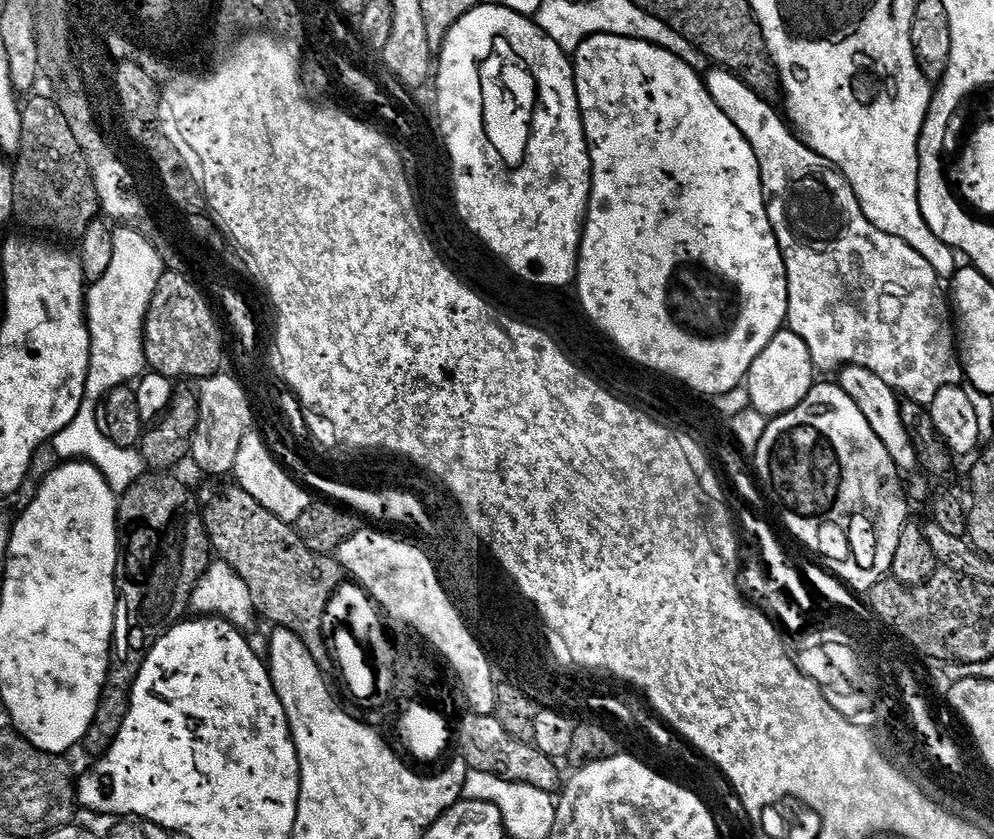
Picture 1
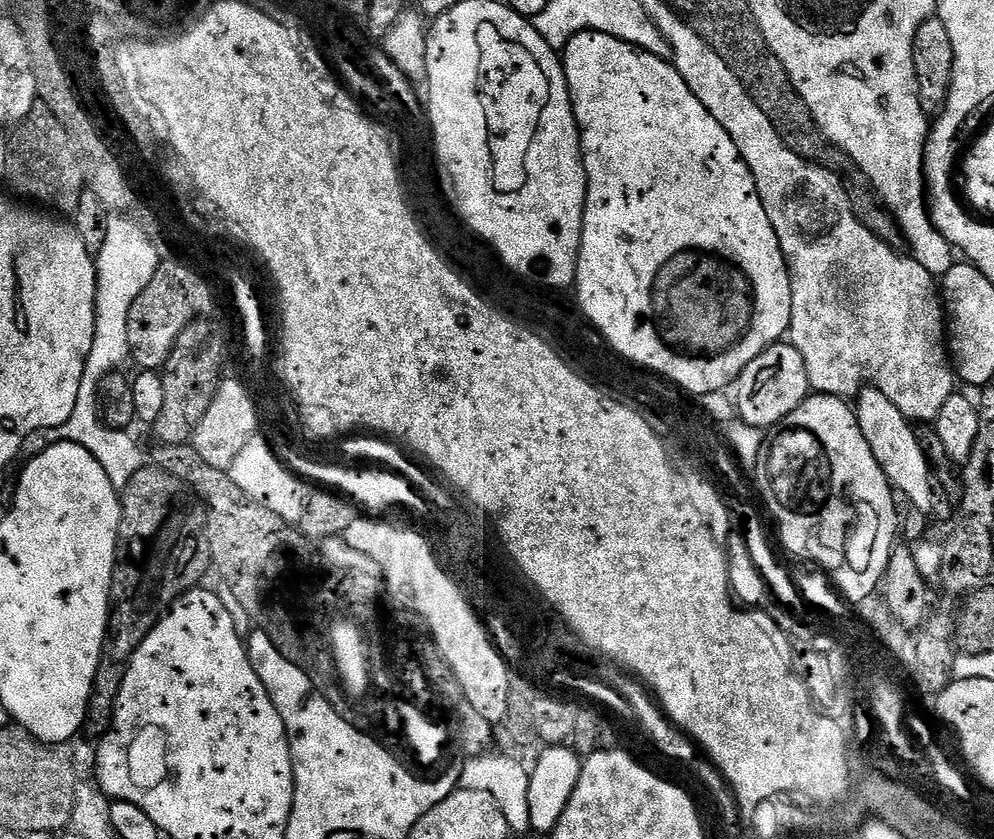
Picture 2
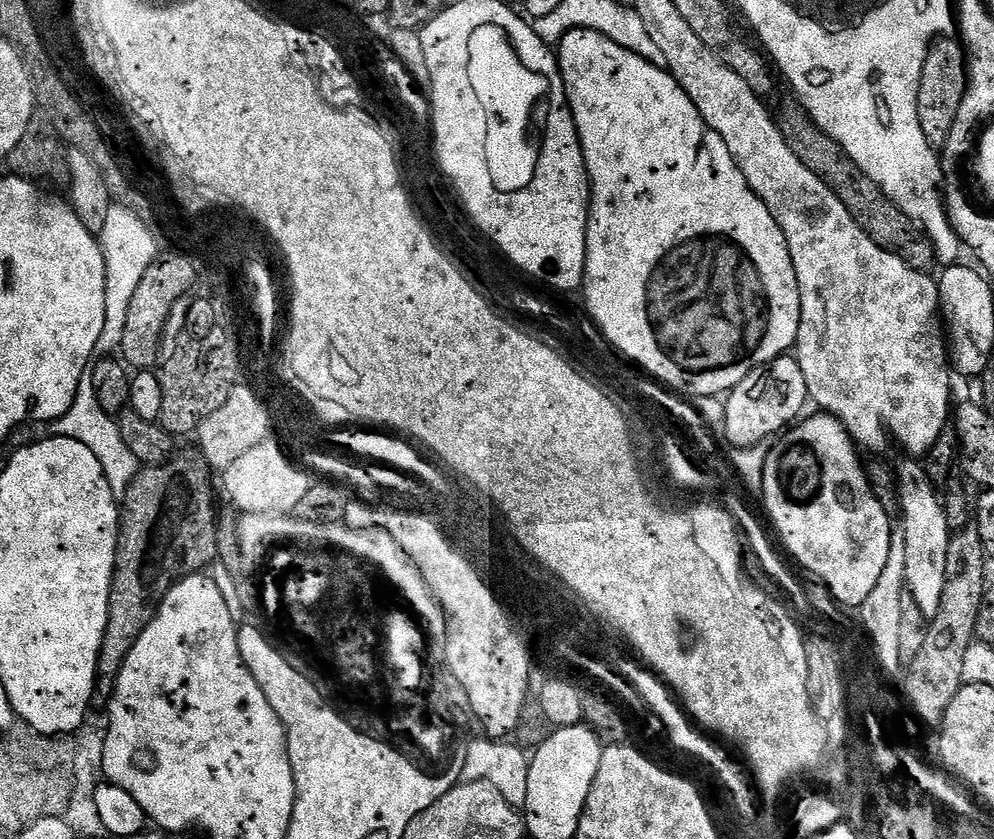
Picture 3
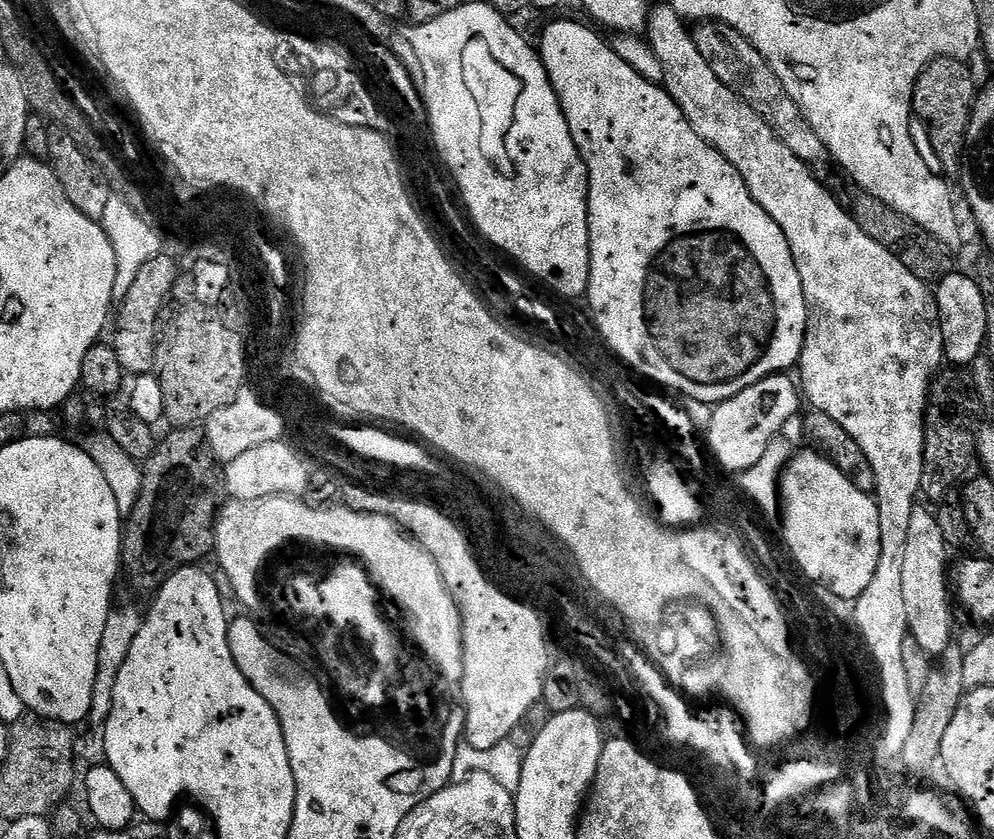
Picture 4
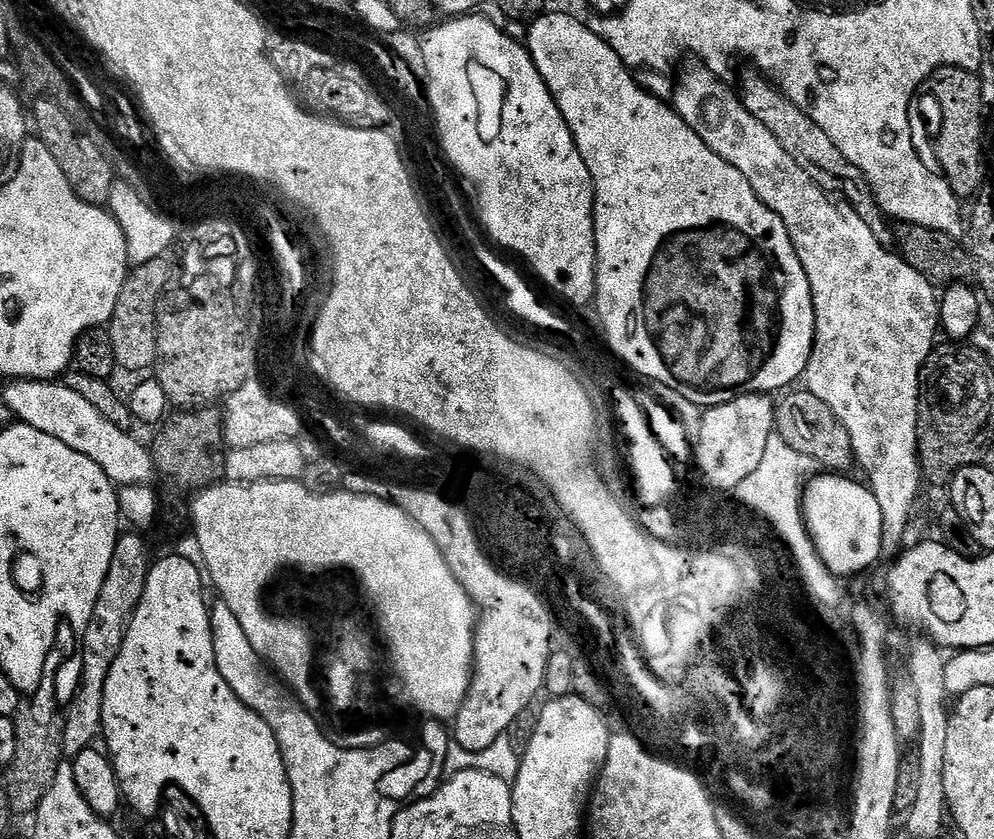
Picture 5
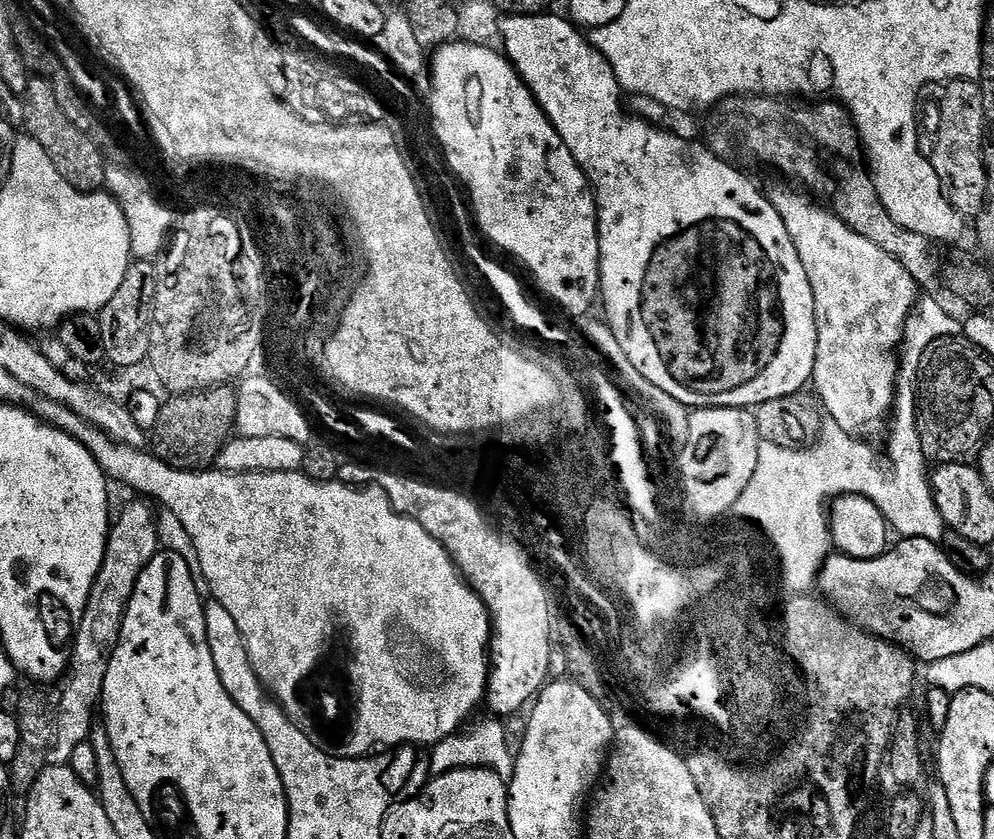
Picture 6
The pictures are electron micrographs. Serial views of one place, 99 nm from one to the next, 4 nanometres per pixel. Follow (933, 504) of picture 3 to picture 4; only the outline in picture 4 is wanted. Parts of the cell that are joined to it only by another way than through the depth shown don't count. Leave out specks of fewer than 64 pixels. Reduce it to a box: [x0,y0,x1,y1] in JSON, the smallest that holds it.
[902,506,952,658]

